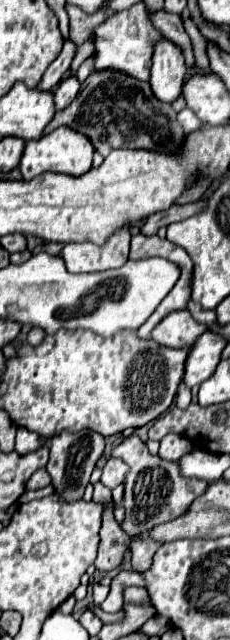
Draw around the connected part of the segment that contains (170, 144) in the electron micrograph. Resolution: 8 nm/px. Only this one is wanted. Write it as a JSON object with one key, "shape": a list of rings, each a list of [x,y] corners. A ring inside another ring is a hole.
{"shape":[[[121,72],[91,74],[81,84],[77,98],[69,104],[69,108],[65,108],[65,112],[55,114],[43,134],[49,134],[59,126],[69,126],[75,132],[85,134],[91,140],[95,152],[99,152],[103,158],[117,148],[177,154],[187,136],[177,122],[177,112],[173,110],[173,106],[161,104],[153,96],[147,82],[121,76]]]}

